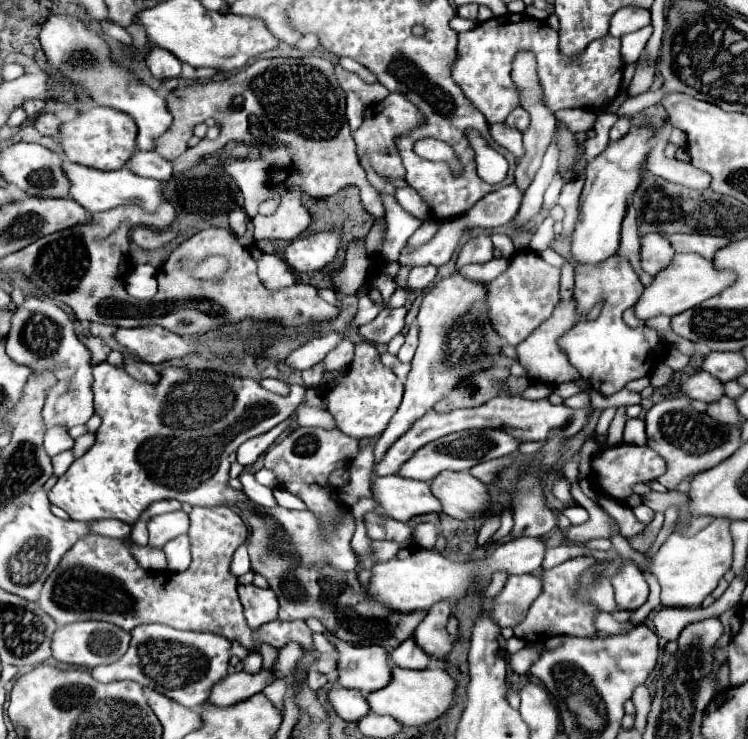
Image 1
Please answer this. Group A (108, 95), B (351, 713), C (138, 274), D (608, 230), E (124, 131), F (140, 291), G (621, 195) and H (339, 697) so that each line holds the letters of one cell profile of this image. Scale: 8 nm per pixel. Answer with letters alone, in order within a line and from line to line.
A
B H
C F
D G
E

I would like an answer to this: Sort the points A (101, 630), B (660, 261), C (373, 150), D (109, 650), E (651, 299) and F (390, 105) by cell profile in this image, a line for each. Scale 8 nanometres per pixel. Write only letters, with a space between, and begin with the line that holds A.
A D
B
C F
E

